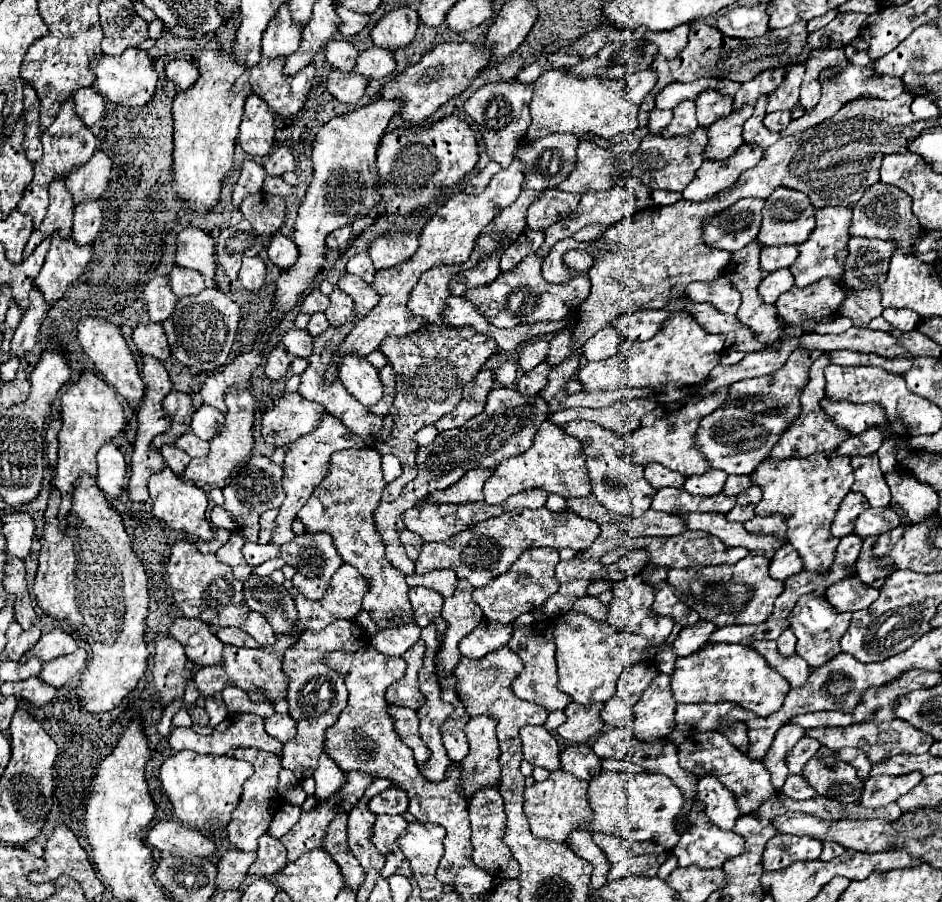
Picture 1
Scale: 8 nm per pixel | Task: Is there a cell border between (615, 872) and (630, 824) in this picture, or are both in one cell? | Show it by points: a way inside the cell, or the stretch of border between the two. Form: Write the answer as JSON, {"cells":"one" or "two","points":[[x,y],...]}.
{"cells":"two","points":[[593,835],[596,832],[603,832],[604,834],[617,836],[618,838],[629,841],[654,842],[654,844],[663,845],[663,847],[670,852]]}

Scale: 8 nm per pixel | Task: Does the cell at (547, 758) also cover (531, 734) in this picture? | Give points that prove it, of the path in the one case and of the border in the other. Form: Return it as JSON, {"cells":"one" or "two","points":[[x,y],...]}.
{"cells":"one","points":[[539,745]]}

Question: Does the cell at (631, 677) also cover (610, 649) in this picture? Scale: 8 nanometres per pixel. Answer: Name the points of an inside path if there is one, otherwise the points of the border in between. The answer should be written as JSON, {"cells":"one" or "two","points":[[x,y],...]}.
{"cells":"two","points":[[603,703],[614,696],[618,676],[626,668],[641,661]]}

